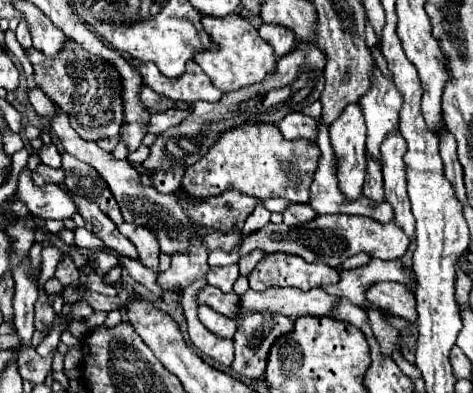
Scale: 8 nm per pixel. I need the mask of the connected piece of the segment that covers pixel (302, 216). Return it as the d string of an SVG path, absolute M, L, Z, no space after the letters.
M291 204L285 212L283 212L283 222L291 228L301 226L305 222L311 222L313 218L317 218L317 212L311 206L299 206L299 204Z

